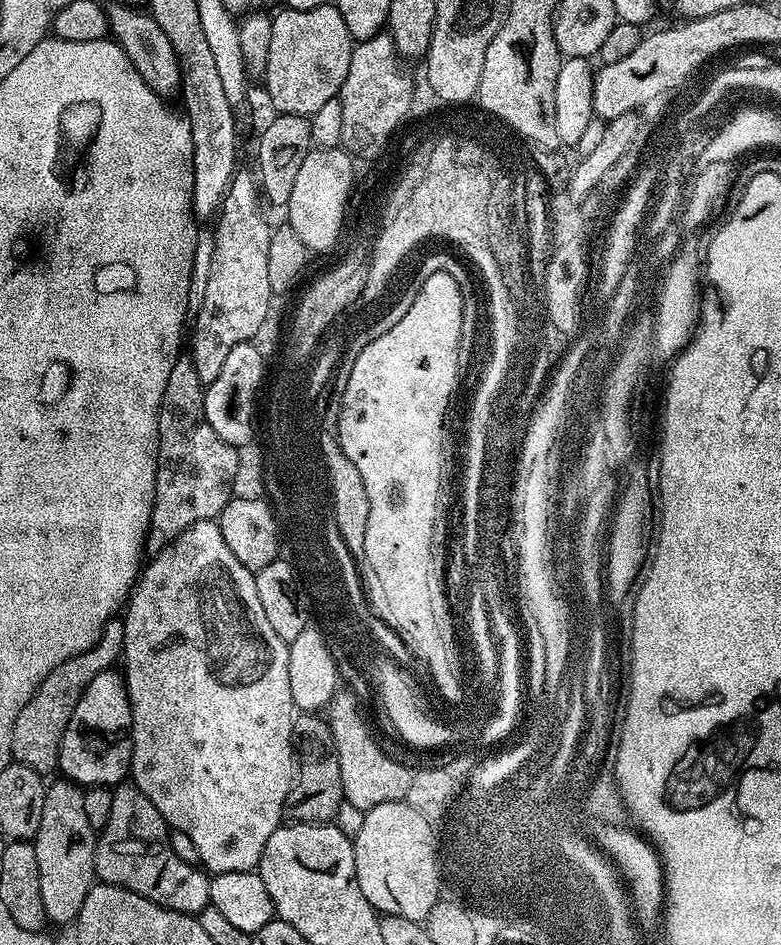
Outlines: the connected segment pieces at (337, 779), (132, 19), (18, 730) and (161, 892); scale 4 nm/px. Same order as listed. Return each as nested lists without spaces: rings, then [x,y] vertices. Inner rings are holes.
[[[300,714],[292,721],[294,760],[298,771],[284,803],[284,815],[298,824],[327,824],[335,821],[339,804],[345,801],[338,754],[328,721],[320,714]]]
[[[108,4],[106,11],[111,39],[124,51],[126,58],[130,58],[134,70],[138,70],[150,90],[161,94],[175,93],[181,87],[180,60],[153,13],[148,10],[143,12],[132,4]]]
[[[113,618],[104,628],[104,633],[90,650],[78,654],[74,658],[66,658],[62,666],[54,666],[50,674],[34,690],[30,702],[18,710],[18,718],[12,731],[12,758],[17,764],[30,766],[30,770],[41,774],[56,772],[60,763],[60,743],[62,734],[66,734],[66,726],[70,722],[70,714],[74,714],[74,706],[78,706],[78,698],[86,690],[86,686],[98,674],[109,671],[112,664],[121,659],[124,650],[123,619]]]
[[[131,782],[115,785],[112,788],[112,797],[114,803],[110,809],[110,819],[104,828],[99,829],[96,841],[96,880],[128,888],[134,894],[175,912],[198,914],[209,907],[209,873],[197,865],[182,862],[182,858],[174,854],[168,841],[170,829],[162,814],[158,814],[158,806],[154,806],[154,802],[150,802],[150,798],[146,798],[146,794],[142,794],[142,790]]]

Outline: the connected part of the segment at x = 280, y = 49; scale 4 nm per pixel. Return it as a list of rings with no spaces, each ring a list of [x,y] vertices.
[[[326,2],[310,10],[298,10],[287,6],[281,8],[280,13],[272,16],[270,58],[266,58],[262,83],[268,87],[268,100],[276,107],[277,113],[311,118],[325,102],[339,97],[342,82],[346,82],[346,70],[350,70],[350,54],[354,47],[354,39],[335,3]]]

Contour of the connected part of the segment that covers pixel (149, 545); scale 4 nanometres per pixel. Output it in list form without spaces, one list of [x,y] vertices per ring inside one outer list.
[[[178,358],[174,374],[166,378],[166,390],[162,390],[162,402],[158,410],[158,430],[156,431],[156,481],[154,482],[154,502],[148,523],[146,548],[149,553],[161,552],[171,540],[178,538],[191,524],[199,520],[216,520],[221,510],[233,499],[232,483],[240,468],[240,456],[233,445],[222,442],[218,434],[206,422],[204,396],[194,394],[190,358]]]

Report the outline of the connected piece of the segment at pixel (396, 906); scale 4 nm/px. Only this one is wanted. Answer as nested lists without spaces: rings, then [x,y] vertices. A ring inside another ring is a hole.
[[[395,800],[394,802],[386,802],[382,806],[374,806],[364,812],[364,821],[362,828],[354,837],[354,866],[356,867],[356,877],[358,878],[358,886],[362,886],[362,894],[366,894],[366,898],[371,902],[372,907],[377,913],[385,916],[397,916],[398,918],[410,918],[417,922],[427,921],[430,910],[434,910],[436,901],[441,899],[440,880],[442,884],[442,868],[438,863],[438,844],[436,848],[436,840],[432,837],[433,825],[426,818],[422,818],[422,814],[418,814],[418,810],[414,810],[404,800]]]

